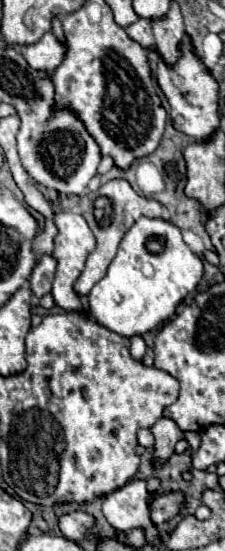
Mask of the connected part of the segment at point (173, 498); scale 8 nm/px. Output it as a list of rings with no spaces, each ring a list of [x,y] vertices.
[[[165,493],[149,503],[151,509],[151,521],[153,523],[163,523],[179,513],[183,505],[183,495],[181,493]]]

